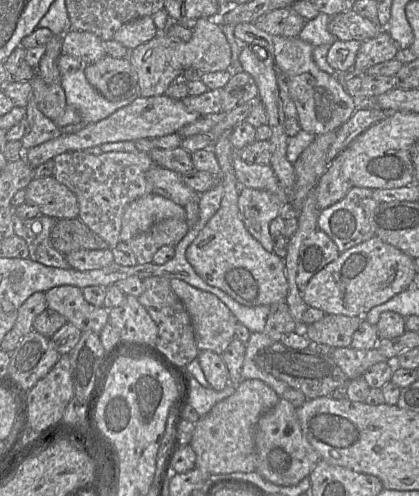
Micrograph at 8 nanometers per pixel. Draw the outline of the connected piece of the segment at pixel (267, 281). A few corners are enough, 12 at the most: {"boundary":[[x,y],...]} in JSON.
{"boundary":[[230,132],[211,148],[224,193],[187,248],[208,285],[241,305],[284,302],[284,260],[238,208]]}

